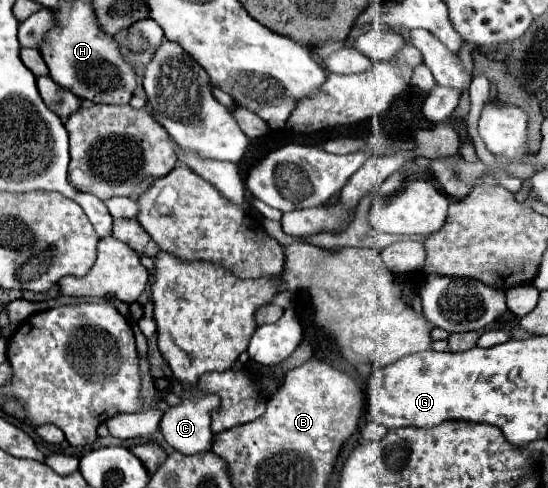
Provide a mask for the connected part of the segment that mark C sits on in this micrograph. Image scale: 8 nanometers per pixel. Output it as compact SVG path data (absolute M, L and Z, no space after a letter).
M193 392L181 394L181 404L171 406L161 420L161 432L177 452L201 454L209 452L213 444L211 410L219 406L215 394L193 396Z

